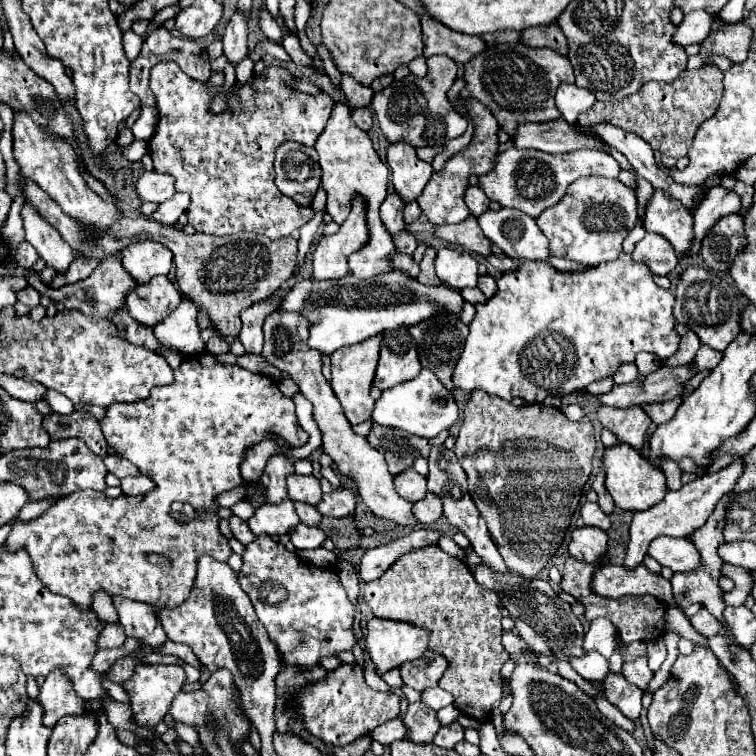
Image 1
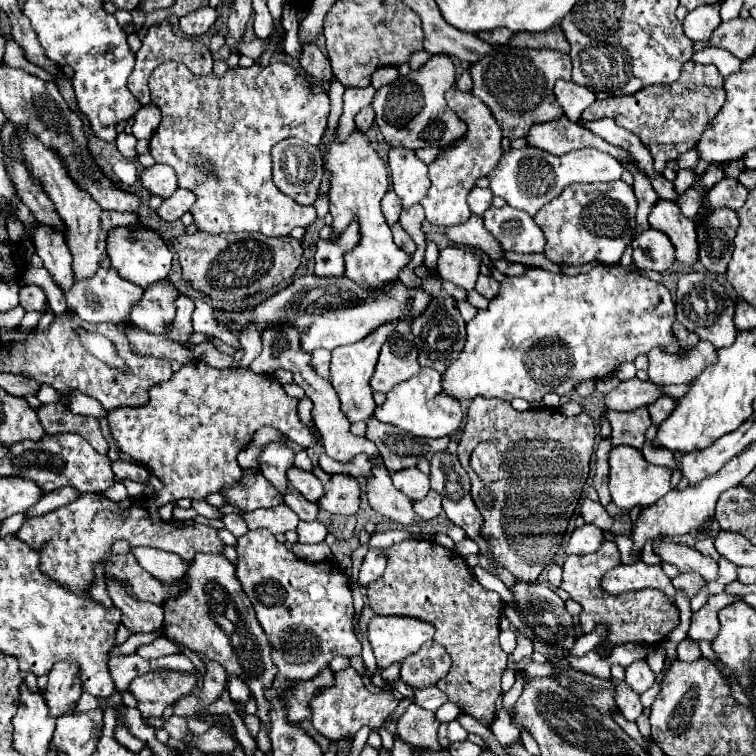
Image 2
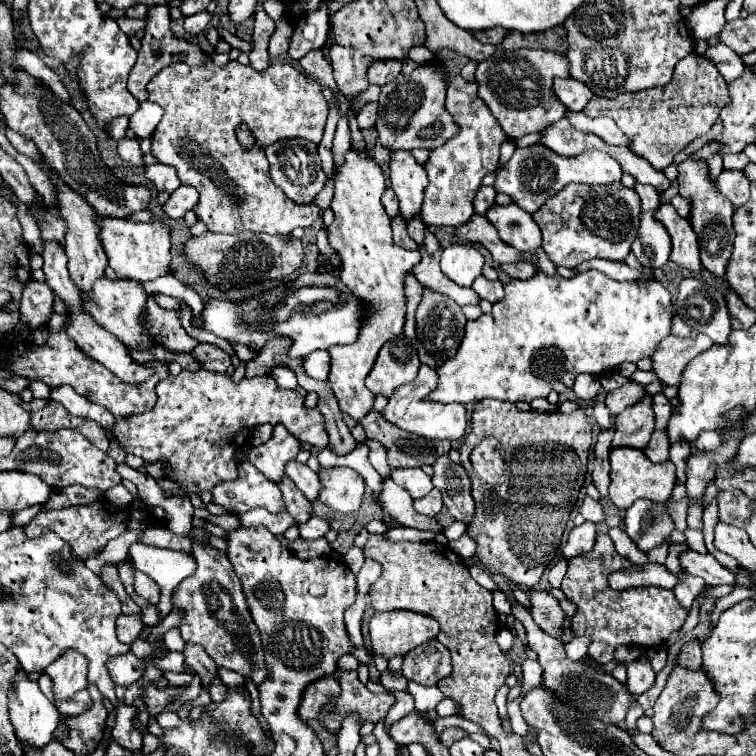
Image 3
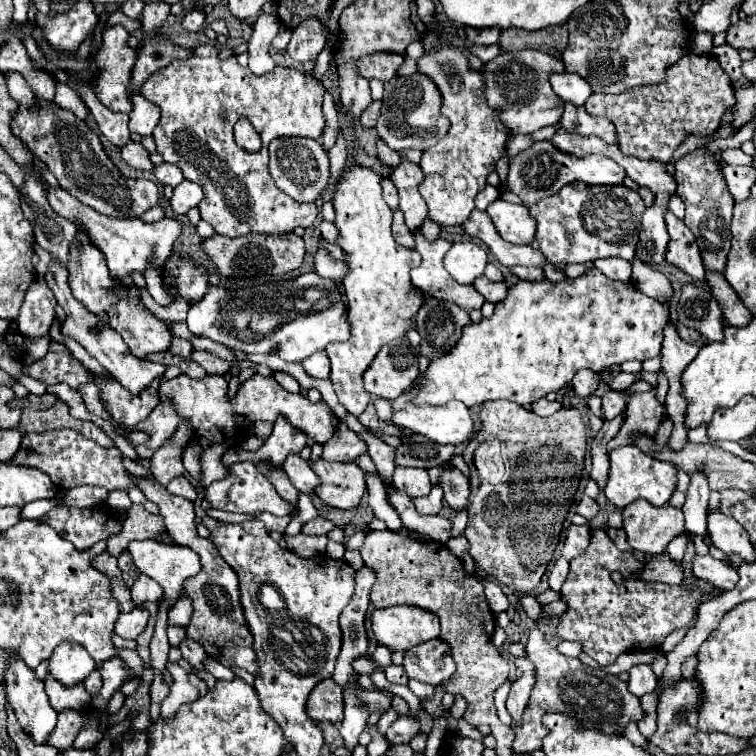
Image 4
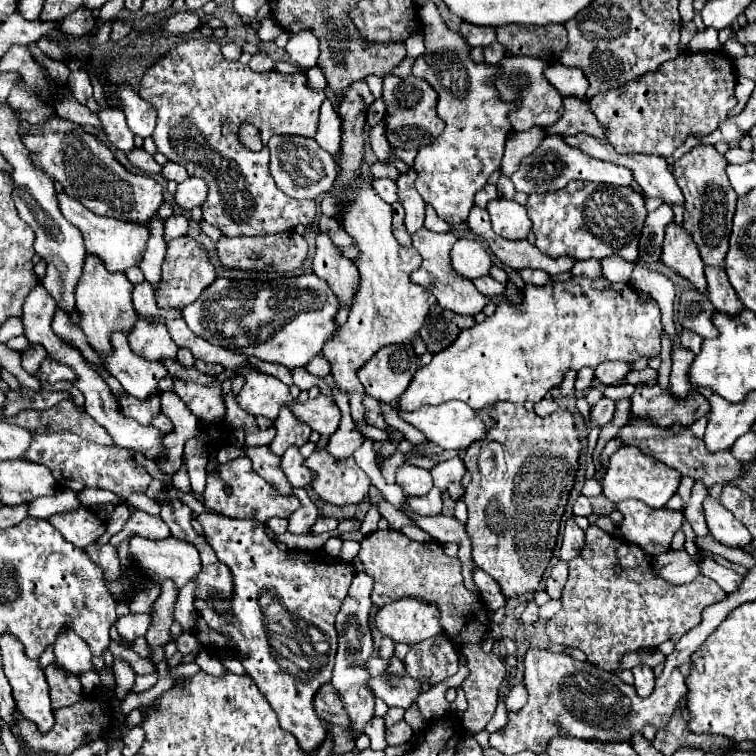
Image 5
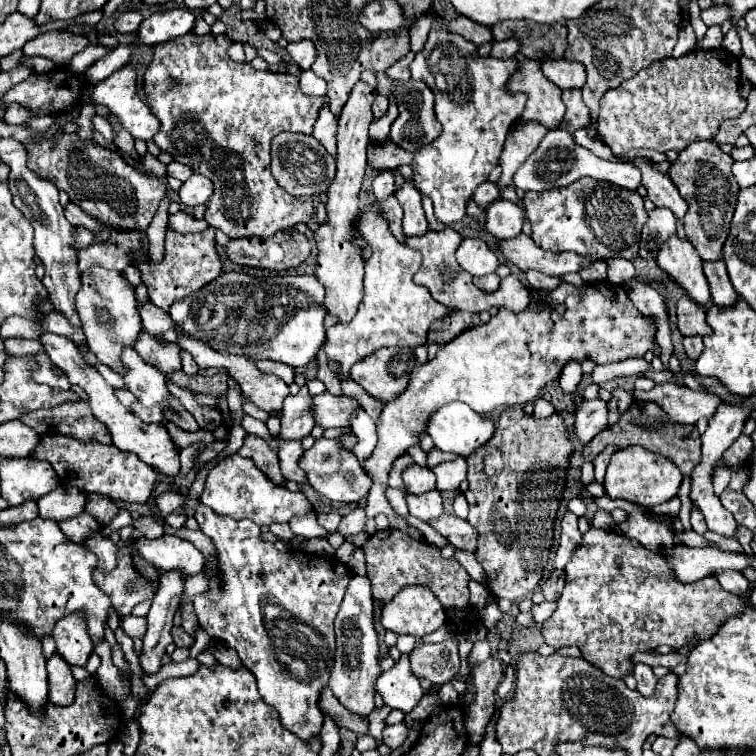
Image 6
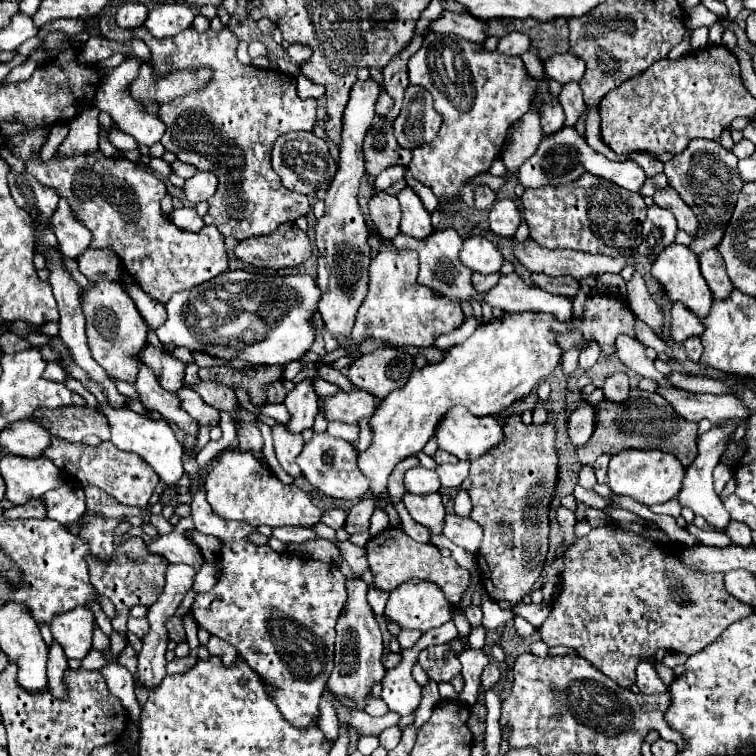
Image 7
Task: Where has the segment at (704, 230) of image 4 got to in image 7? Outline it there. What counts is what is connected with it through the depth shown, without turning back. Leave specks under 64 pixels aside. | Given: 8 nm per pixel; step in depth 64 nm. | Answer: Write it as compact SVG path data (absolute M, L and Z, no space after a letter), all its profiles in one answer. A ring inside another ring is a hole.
M696 138L688 144L688 148L676 154L670 162L664 164L664 174L668 176L668 184L680 194L680 198L692 208L698 216L698 224L702 224L702 232L690 242L690 248L700 256L702 252L716 248L726 232L726 224L730 222L736 198L744 186L736 172L738 158L734 152L724 150L720 142Z

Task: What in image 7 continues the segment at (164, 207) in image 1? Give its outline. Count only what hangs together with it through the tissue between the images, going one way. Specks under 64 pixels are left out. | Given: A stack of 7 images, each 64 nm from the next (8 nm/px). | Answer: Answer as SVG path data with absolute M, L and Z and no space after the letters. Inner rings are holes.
M198 172L184 184L184 200L190 204L206 202L210 196L214 196L218 186L218 180L210 172Z

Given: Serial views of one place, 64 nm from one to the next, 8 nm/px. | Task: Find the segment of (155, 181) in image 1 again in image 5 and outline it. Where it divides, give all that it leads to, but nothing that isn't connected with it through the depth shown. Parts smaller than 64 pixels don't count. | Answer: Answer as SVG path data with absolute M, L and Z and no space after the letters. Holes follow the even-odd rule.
M166 162L164 166L162 166L162 172L160 172L160 176L164 178L164 180L172 180L172 182L184 182L186 178L188 178L188 174L186 174L186 170L180 166L180 164L174 164L174 162Z

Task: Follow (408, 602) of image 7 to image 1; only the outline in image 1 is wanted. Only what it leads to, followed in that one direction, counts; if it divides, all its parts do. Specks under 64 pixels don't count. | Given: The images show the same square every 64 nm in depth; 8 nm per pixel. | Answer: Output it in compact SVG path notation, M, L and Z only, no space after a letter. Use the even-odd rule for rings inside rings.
M370 618L366 630L366 648L378 676L392 668L400 668L404 662L418 660L426 652L428 632L422 628L394 620Z

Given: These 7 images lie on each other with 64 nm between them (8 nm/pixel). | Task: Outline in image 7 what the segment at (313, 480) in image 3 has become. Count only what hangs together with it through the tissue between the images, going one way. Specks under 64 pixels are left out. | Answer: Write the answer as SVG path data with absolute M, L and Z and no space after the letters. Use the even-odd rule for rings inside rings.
M276 424L272 428L272 436L274 436L274 448L276 448L276 458L282 464L284 472L288 472L292 478L302 476L298 464L294 462L296 456L302 452L304 448L304 440L302 436L294 436L292 432L286 430L284 424Z

